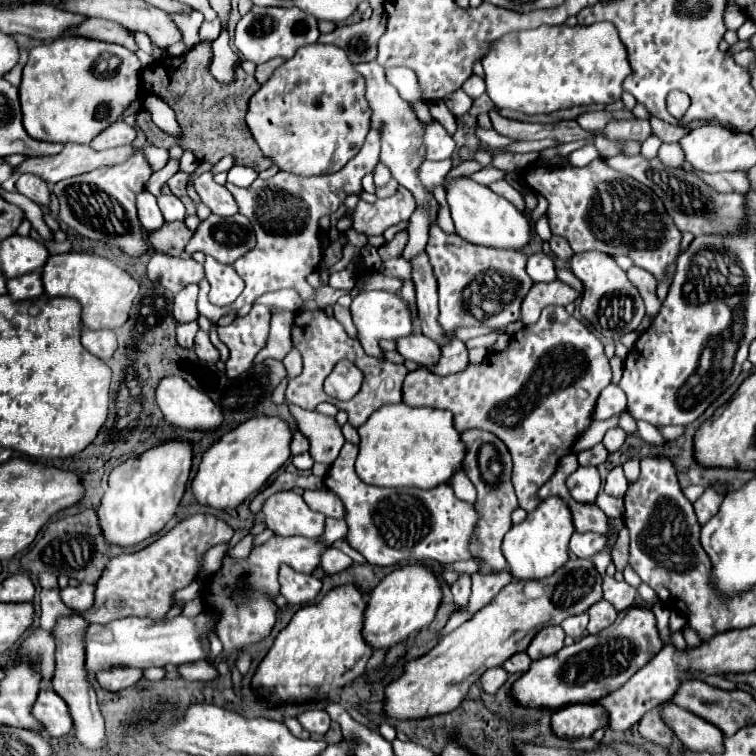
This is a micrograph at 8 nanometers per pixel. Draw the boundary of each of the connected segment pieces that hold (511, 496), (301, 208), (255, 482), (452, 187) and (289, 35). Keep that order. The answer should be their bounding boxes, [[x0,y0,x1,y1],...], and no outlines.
[[461,428,517,574],[198,130,379,322],[191,416,291,510],[447,178,531,250],[235,6,319,64]]

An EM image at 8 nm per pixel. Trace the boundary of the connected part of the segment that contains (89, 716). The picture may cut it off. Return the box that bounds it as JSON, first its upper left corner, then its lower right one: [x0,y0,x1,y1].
[51,618,107,752]

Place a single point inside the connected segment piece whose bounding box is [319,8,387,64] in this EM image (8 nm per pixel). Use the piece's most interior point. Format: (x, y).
(360, 40)

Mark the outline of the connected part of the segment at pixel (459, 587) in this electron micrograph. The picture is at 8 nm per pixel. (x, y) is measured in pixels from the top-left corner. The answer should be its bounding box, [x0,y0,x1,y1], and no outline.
[453,574,471,604]

